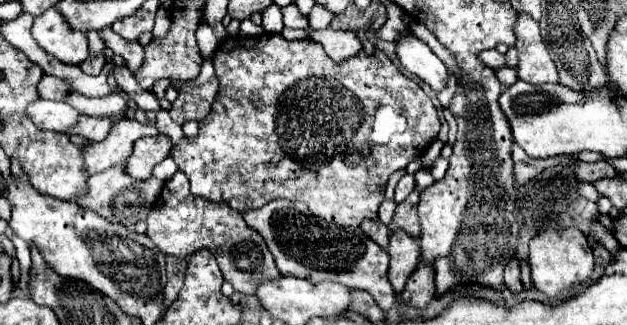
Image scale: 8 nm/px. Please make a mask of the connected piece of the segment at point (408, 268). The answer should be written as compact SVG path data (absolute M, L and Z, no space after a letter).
M393 231L387 253L391 257L389 283L397 293L401 293L409 275L419 265L419 245L405 231Z

